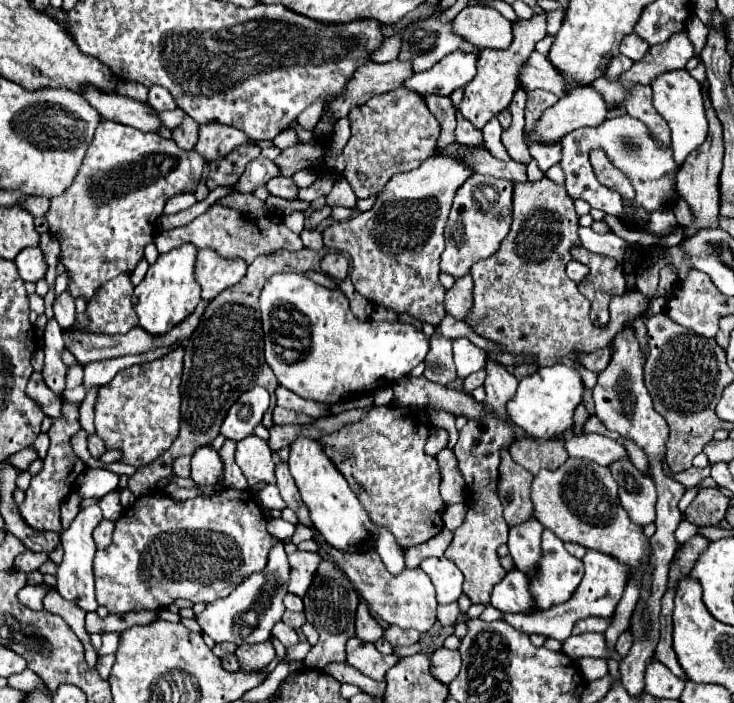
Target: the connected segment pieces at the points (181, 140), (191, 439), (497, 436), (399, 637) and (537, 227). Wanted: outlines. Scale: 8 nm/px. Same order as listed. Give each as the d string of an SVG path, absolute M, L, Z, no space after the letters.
M188 116L184 118L182 126L178 126L176 130L172 130L172 140L178 144L178 148L182 150L194 150L196 140L198 140L198 124L194 124L194 120L190 120Z
M300 250L300 252L274 252L274 256L258 256L248 266L246 276L234 284L234 288L226 288L220 292L204 310L198 328L184 344L184 370L182 370L182 406L180 406L180 432L172 446L158 456L158 460L150 462L148 466L138 468L128 478L128 490L140 498L148 494L160 478L174 476L170 472L170 464L174 458L184 454L194 454L198 448L208 446L218 434L220 424L230 410L230 406L238 400L238 396L254 386L264 386L270 394L278 386L270 366L264 360L264 342L262 342L262 328L258 316L258 296L262 292L264 282L276 272L320 272L320 260L328 254L324 250Z
M494 360L486 364L486 398L484 398L484 414L480 418L472 418L460 432L458 444L454 446L454 454L458 458L458 468L466 480L466 488L472 492L472 502L466 502L468 512L464 524L454 530L454 540L446 550L446 558L452 560L464 574L464 594L470 598L472 604L488 604L492 588L506 576L506 570L498 562L496 548L508 540L508 524L502 518L502 504L498 498L498 466L500 466L500 452L508 448L516 436L514 428L508 422L506 404L514 396L518 388L518 380L506 372L506 368Z
M390 626L384 632L384 638L396 648L396 646L412 646L412 644L416 644L418 638L420 638L420 634L414 632L414 630L402 630L402 628Z
M550 178L534 184L514 184L512 228L498 252L486 260L478 260L472 268L474 308L466 316L472 330L496 342L508 354L534 356L538 366L552 366L560 358L570 358L580 364L576 360L578 354L590 354L610 346L610 340L628 318L645 312L649 299L638 290L613 296L609 325L596 328L588 318L590 302L566 276L566 264L572 260L570 250L574 246L580 246L578 214L564 186L554 184Z

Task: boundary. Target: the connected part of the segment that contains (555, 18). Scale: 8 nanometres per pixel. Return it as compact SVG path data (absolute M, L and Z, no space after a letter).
M552 10L552 12L546 12L546 18L548 18L546 34L548 34L548 36L556 36L558 30L560 30L560 24L562 24L562 18L564 18L564 12L562 12L562 10Z

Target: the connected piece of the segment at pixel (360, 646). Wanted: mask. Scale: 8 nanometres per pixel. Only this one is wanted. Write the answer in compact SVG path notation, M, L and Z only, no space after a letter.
M356 636L346 644L346 662L372 680L384 680L386 672L394 664L384 664L384 656L376 650L374 644L362 642Z

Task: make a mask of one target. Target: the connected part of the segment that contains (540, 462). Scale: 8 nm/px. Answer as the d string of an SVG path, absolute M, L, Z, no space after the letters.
M520 438L510 446L510 456L528 472L538 474L542 468L556 470L562 462L566 462L568 452L564 448L564 440Z

